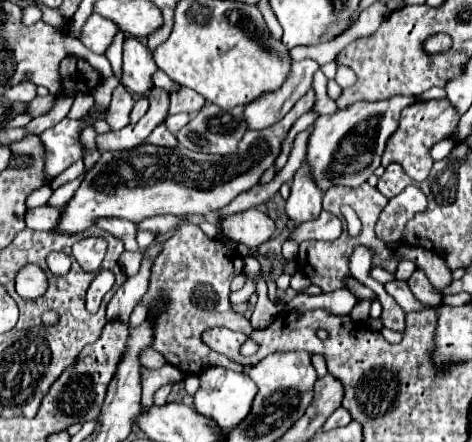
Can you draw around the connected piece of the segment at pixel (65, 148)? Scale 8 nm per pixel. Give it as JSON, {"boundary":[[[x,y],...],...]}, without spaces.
{"boundary":[[[96,106],[90,108],[90,112],[80,120],[64,118],[54,128],[48,128],[40,134],[40,140],[44,144],[46,156],[44,156],[44,184],[50,184],[62,170],[66,170],[70,164],[82,158],[82,144],[80,144],[80,132],[82,124],[88,120],[88,116],[94,112]]]}

